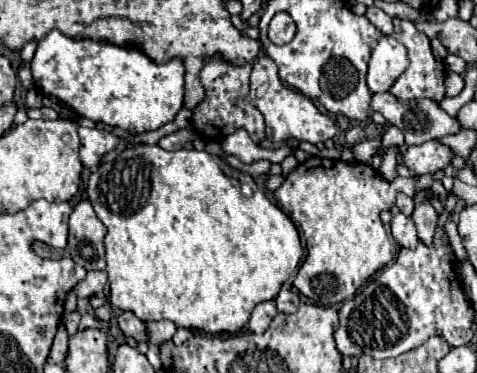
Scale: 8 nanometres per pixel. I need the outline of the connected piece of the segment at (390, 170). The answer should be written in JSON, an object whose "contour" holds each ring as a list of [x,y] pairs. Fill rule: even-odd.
{"contour":[[[396,147],[389,148],[384,159],[382,160],[381,167],[379,168],[379,173],[381,173],[383,178],[388,181],[392,181],[398,177],[396,171],[397,153],[398,151]]]}

